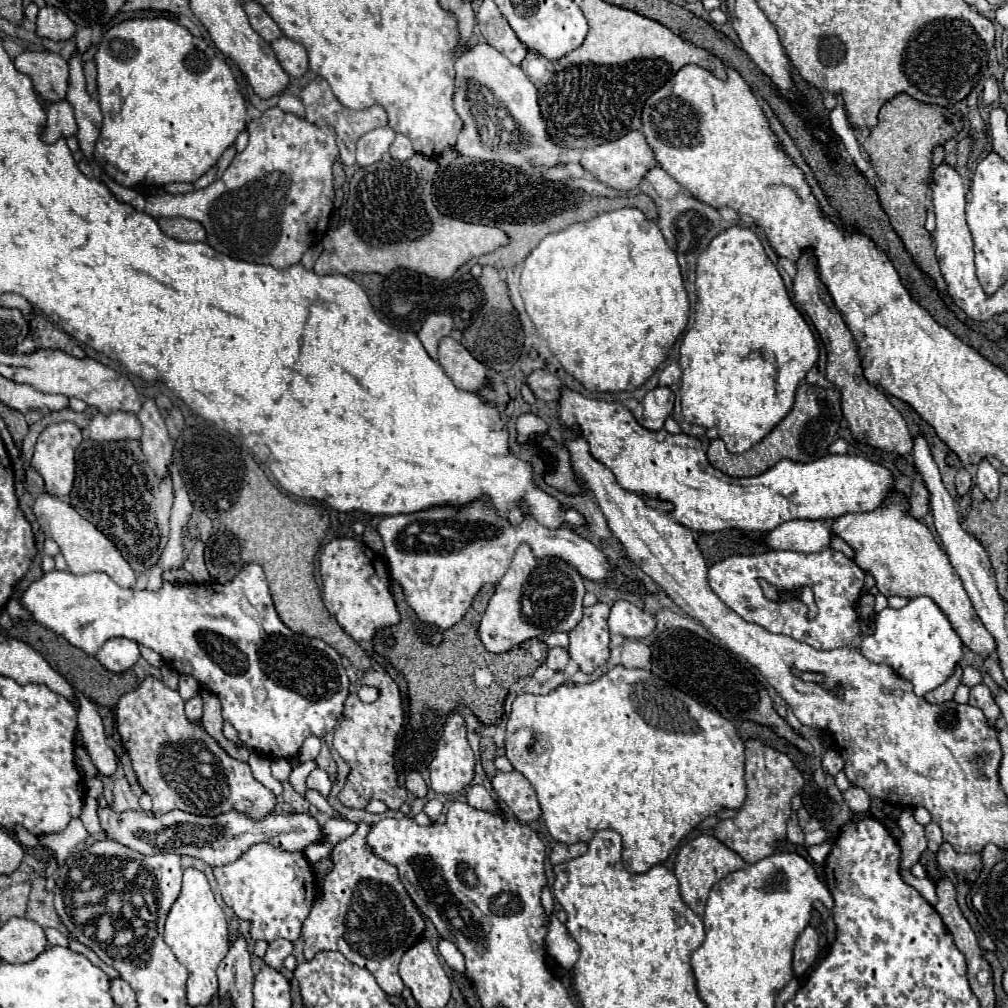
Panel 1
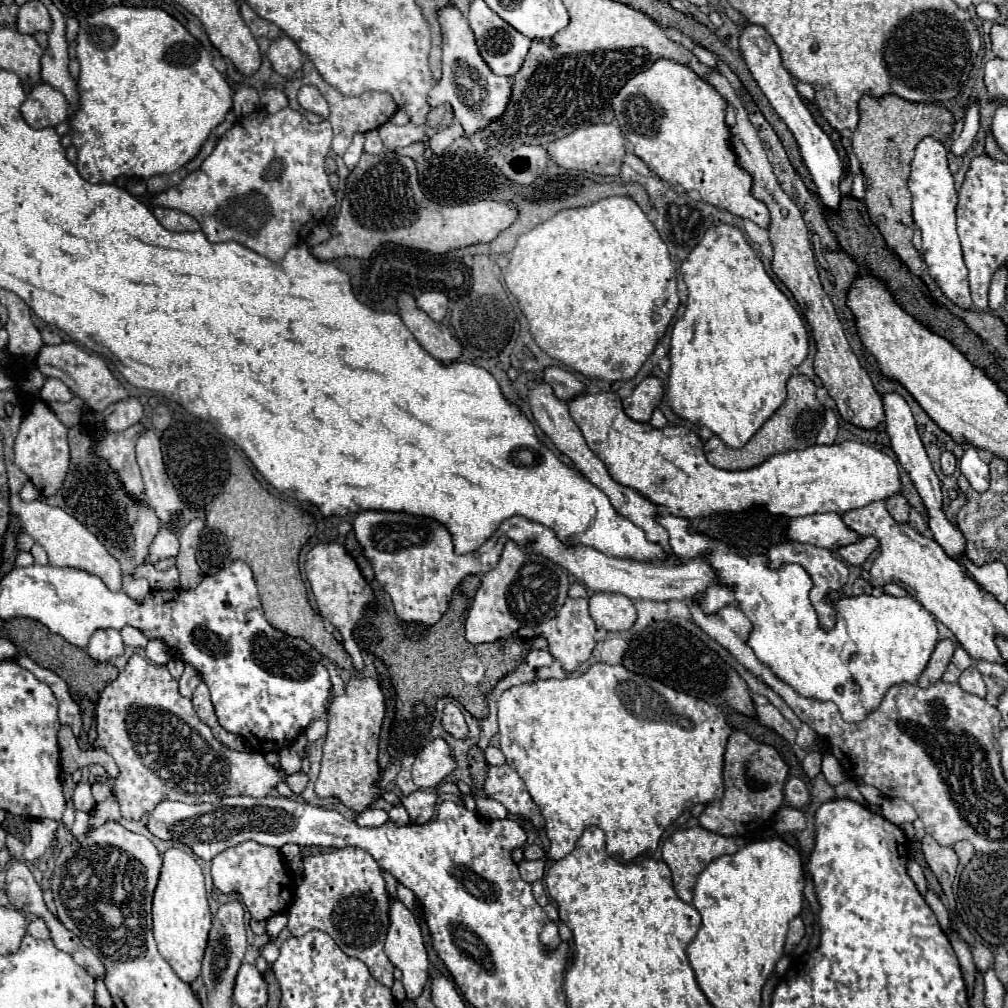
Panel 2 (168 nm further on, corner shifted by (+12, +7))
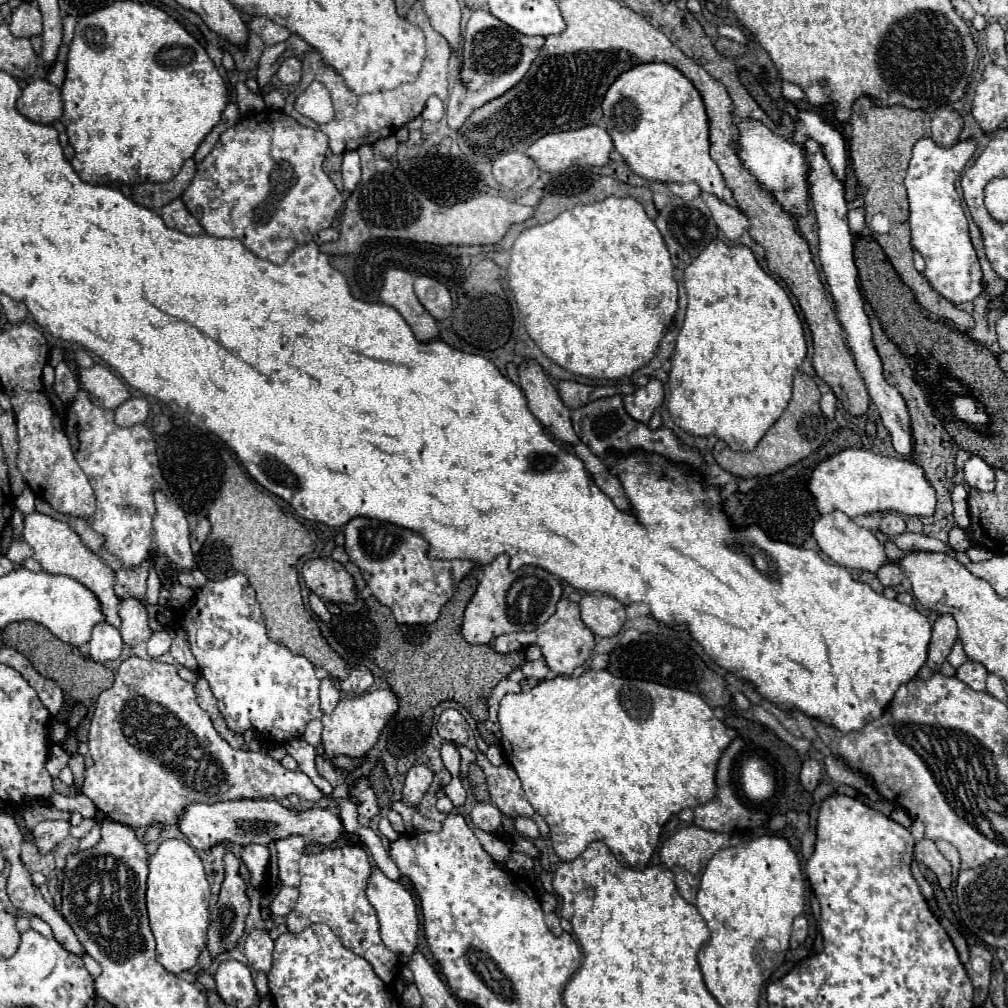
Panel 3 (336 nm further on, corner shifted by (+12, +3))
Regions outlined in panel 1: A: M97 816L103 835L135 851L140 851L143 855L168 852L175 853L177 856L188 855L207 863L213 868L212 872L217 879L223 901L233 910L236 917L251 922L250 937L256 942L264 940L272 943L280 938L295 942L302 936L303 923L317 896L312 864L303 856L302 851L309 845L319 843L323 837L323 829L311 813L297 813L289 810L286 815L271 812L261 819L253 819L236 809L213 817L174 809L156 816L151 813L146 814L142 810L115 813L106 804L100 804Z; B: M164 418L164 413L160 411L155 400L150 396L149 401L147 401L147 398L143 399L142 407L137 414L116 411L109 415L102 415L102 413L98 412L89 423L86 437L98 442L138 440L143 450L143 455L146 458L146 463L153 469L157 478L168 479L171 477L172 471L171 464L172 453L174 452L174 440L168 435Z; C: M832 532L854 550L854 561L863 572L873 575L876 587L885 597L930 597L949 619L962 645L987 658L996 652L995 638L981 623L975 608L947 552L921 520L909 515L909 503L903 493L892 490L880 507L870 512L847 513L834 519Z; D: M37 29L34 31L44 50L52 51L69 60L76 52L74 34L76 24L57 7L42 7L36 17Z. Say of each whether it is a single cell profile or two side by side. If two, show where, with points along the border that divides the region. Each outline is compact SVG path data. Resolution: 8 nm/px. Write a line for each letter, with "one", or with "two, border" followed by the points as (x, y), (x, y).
A: two, border (301, 852), (282, 850), (268, 842), (261, 841), (253, 844), (235, 860), (213, 868)
B: two, border (137, 414), (142, 430), (140, 437), (137, 439)
C: one
D: two, border (73, 38), (64, 40), (42, 39)

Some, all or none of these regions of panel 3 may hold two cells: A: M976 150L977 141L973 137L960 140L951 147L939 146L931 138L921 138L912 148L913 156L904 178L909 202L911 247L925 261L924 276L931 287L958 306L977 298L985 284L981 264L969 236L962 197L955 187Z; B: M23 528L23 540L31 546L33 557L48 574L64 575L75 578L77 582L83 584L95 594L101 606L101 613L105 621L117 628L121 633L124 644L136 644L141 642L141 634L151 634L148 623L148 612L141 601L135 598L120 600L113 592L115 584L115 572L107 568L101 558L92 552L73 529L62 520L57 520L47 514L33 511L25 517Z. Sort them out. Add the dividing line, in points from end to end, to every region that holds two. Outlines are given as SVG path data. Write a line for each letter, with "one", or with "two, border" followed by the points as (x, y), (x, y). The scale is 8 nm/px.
A: one
B: two, border (120, 600), (117, 604), (117, 613), (120, 617), (118, 629)

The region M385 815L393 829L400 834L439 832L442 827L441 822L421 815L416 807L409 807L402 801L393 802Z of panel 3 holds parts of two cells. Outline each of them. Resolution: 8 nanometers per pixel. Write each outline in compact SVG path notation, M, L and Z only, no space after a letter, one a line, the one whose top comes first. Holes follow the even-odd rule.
M395 801L390 807L403 817L406 833L439 832L441 830L441 822L421 815L416 807L409 807L405 802Z
M389 807L387 808L385 815L397 833L406 833L403 817L401 817L398 812L395 812L395 810L392 810L392 808Z

